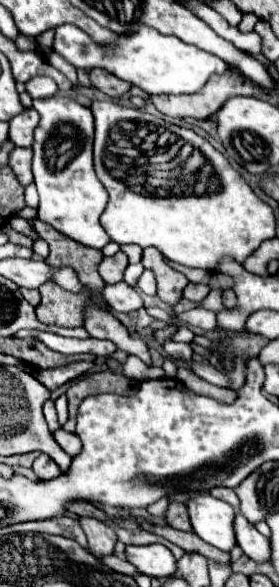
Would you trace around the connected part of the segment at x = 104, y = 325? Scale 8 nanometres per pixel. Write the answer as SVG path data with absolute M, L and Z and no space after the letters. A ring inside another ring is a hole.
M88 304L86 306L86 324L84 324L84 328L88 330L88 334L92 338L112 340L126 354L134 354L140 360L144 360L146 364L150 364L148 346L138 338L130 338L126 326L118 318L114 318L112 312L104 312L102 308L94 308L94 304Z

